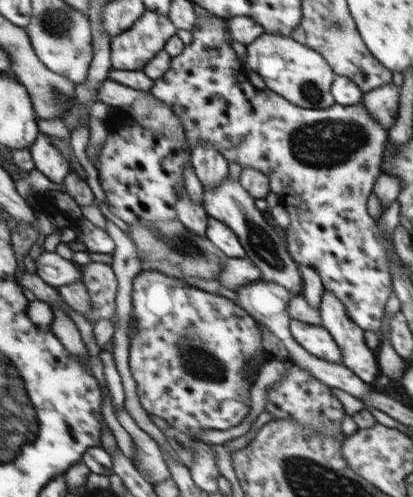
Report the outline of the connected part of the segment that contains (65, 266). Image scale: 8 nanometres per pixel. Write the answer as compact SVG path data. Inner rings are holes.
M44 251L35 264L37 275L50 286L57 288L82 281L81 267L56 252Z

